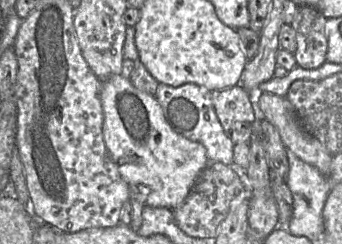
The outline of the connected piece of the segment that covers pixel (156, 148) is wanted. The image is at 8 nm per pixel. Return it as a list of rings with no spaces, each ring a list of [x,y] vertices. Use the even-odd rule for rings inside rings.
[[[119,74],[101,81],[104,143],[119,175],[130,189],[131,199],[138,200],[144,206],[176,208],[185,200],[196,178],[208,163],[205,147],[176,133],[166,121],[162,107],[154,95],[134,87],[129,78]]]

